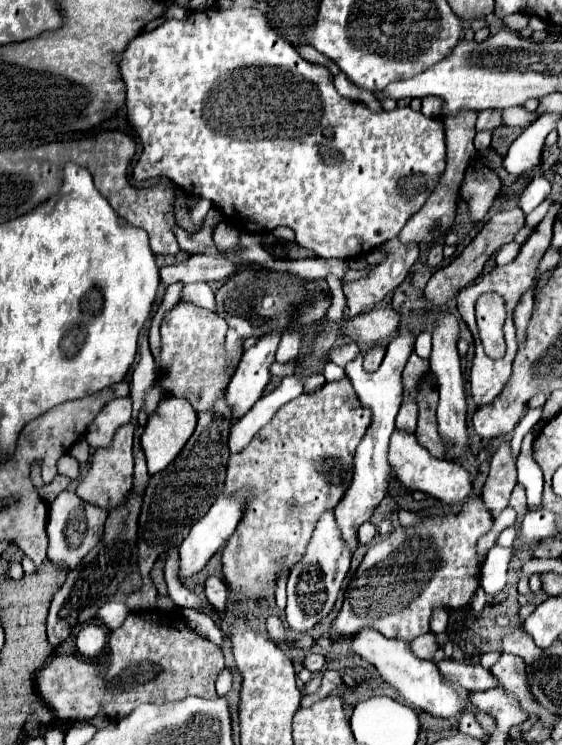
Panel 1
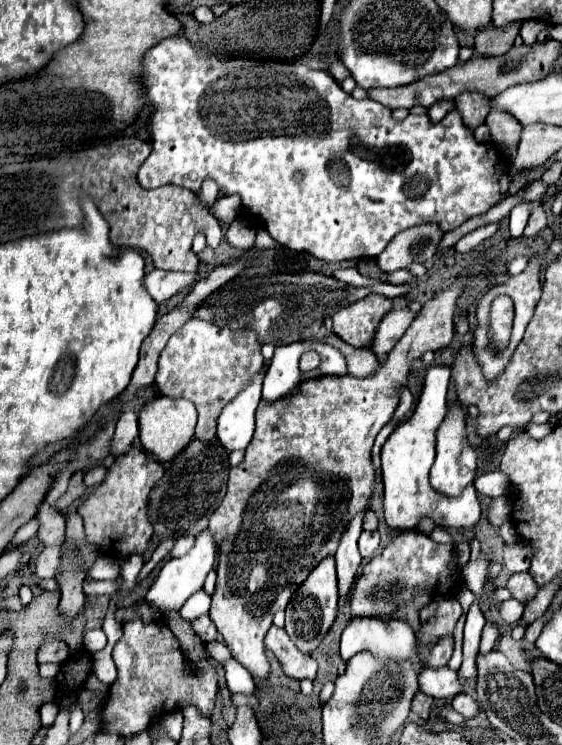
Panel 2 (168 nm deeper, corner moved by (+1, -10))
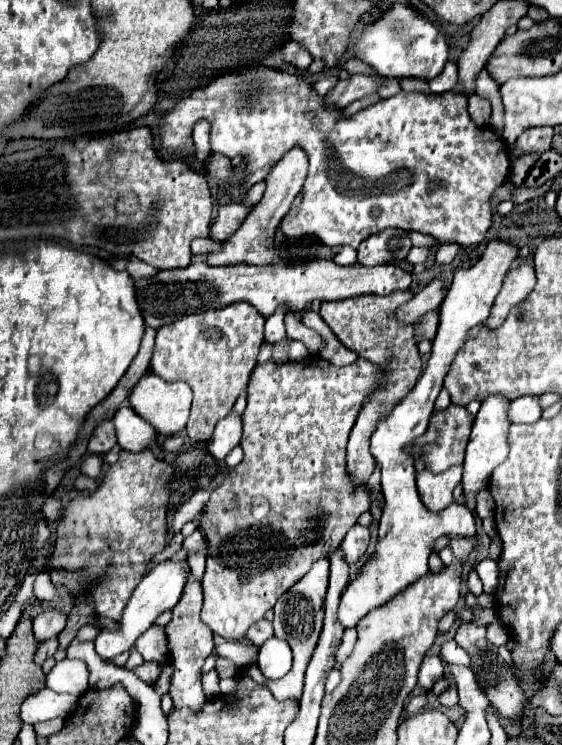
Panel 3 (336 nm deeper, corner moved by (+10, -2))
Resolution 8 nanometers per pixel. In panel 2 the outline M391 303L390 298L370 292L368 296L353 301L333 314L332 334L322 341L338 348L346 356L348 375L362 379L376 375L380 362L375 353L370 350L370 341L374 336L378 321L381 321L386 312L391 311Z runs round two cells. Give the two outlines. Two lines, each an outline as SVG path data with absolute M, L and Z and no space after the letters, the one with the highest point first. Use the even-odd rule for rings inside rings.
M370 292L333 314L332 333L355 348L370 347L378 321L391 311L391 303L390 298Z
M334 333L325 337L322 341L338 348L346 356L348 375L362 379L376 375L380 362L375 353L370 350L370 347L355 348L342 342Z

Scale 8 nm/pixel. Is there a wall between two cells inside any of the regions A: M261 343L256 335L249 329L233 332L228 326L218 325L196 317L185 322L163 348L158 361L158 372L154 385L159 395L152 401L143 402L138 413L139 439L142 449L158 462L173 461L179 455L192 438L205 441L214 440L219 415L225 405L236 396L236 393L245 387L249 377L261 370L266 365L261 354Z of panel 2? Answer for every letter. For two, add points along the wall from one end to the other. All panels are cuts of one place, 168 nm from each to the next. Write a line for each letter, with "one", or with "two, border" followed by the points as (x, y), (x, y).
A: two, border (159, 394), (169, 397), (186, 398), (192, 403), (197, 413), (194, 436)

